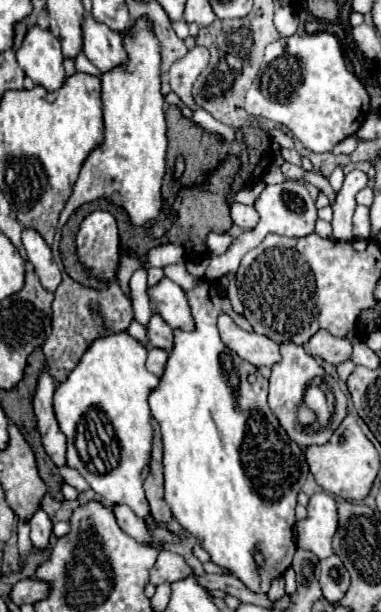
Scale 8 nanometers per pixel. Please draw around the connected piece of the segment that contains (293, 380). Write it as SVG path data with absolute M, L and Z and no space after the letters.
M282 344L280 346L280 352L282 352L282 360L278 364L272 366L272 376L270 376L270 392L268 392L268 406L272 410L272 414L276 414L280 426L284 426L288 438L292 438L302 450L312 446L312 444L326 444L332 436L332 432L340 426L340 422L344 420L346 416L346 396L340 388L334 388L334 398L336 398L336 406L334 406L334 414L332 414L332 420L330 420L330 426L326 428L320 428L318 432L314 434L308 434L304 430L300 430L300 426L296 424L296 408L300 406L302 398L304 398L304 392L306 392L306 386L314 380L314 378L324 378L326 372L322 366L318 366L318 362L304 350L304 346L296 346L296 344Z

